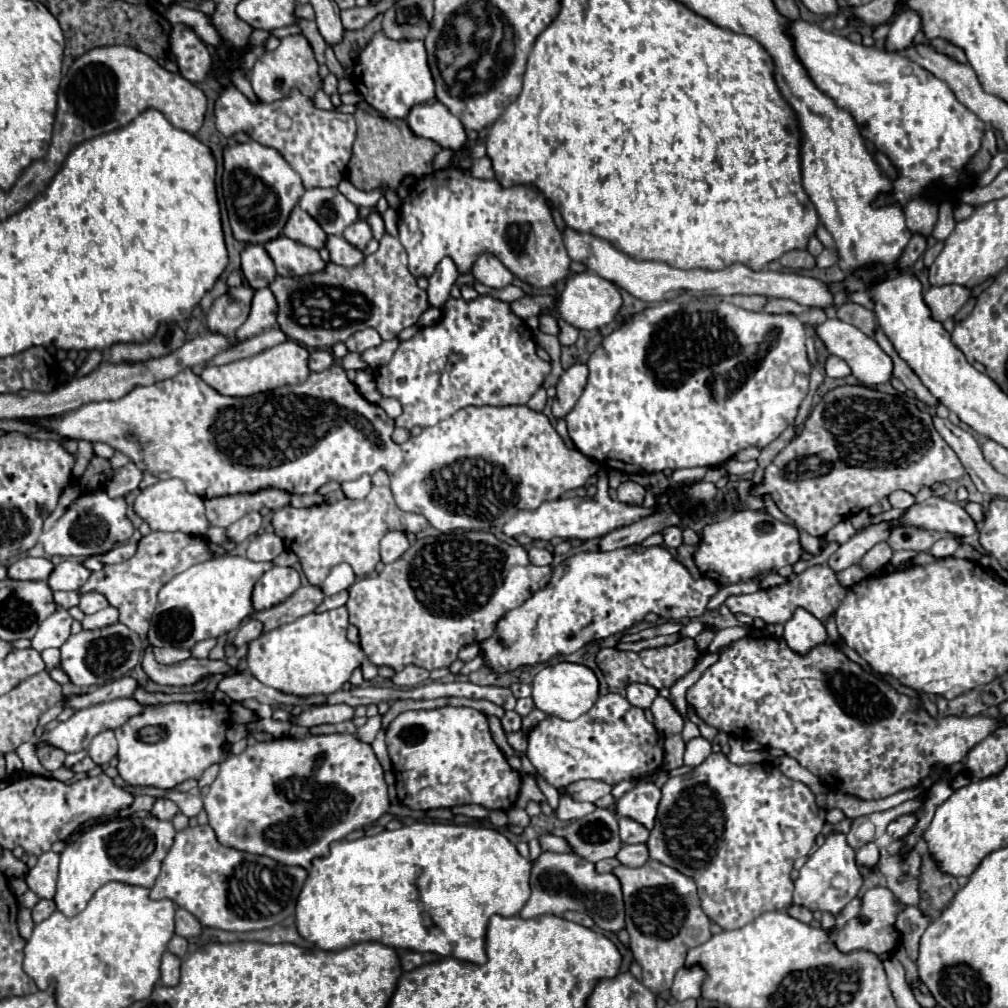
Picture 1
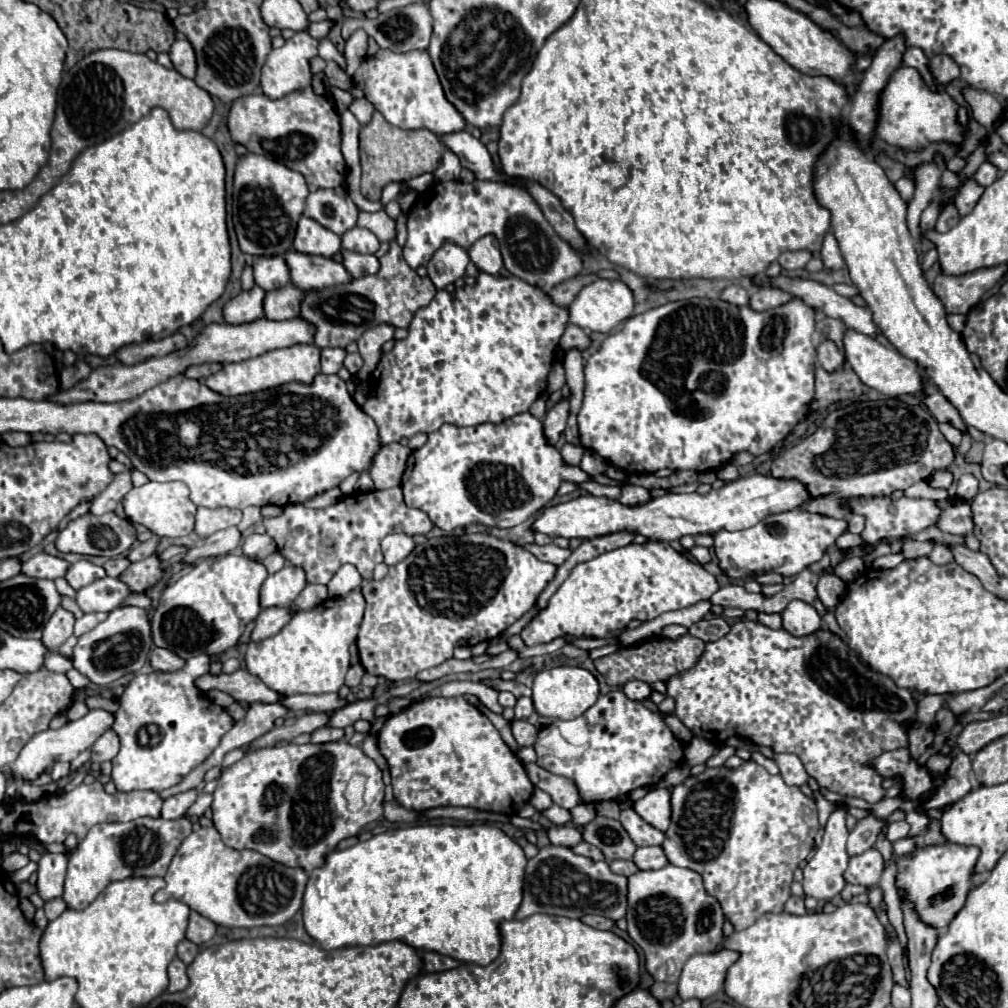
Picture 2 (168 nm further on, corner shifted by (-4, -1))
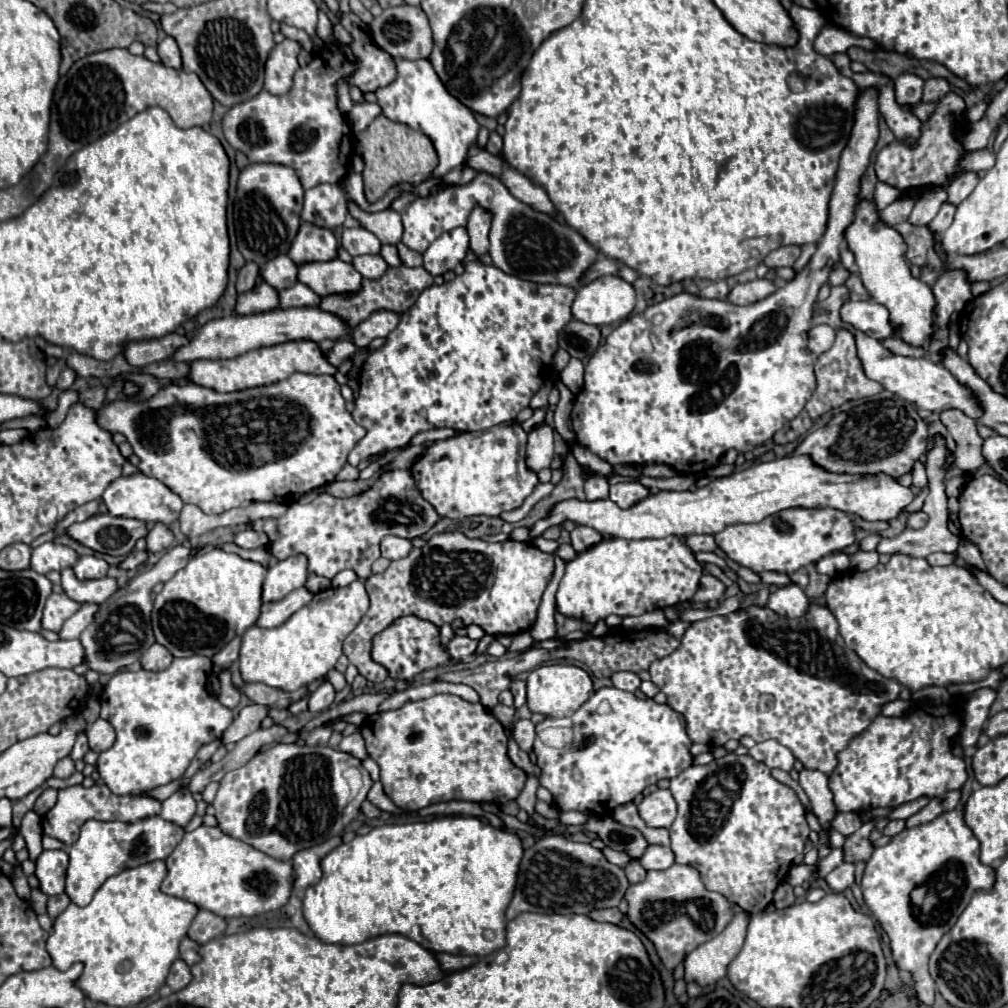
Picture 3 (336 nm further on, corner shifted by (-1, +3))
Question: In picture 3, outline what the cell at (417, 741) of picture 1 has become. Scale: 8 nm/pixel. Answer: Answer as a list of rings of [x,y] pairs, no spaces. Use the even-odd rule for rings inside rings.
[[[434,695],[430,699],[408,701],[394,711],[368,715],[362,723],[362,735],[370,757],[380,765],[380,781],[386,795],[404,809],[422,809],[442,801],[506,803],[520,795],[528,779],[528,775],[510,761],[508,737],[490,709],[480,703],[468,703],[456,695]]]

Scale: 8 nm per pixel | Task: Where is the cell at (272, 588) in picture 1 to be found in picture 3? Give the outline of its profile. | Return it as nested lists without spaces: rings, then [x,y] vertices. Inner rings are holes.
[[[296,555],[296,557],[288,557],[284,561],[278,561],[276,565],[272,565],[266,573],[264,579],[264,589],[262,589],[262,601],[280,601],[282,597],[286,597],[290,591],[300,589],[306,583],[306,557]]]

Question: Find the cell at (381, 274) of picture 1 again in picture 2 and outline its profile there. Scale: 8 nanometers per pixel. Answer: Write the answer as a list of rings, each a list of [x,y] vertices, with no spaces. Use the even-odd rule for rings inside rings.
[[[391,241],[391,249],[387,255],[381,257],[381,269],[377,275],[369,275],[369,277],[361,277],[361,279],[353,279],[347,285],[335,285],[323,291],[307,291],[305,293],[305,301],[301,305],[301,317],[311,321],[317,329],[315,333],[315,345],[317,347],[347,347],[351,341],[357,341],[367,329],[379,325],[379,323],[391,323],[393,327],[409,327],[409,321],[413,319],[413,313],[425,305],[429,305],[429,301],[435,297],[437,289],[431,283],[429,277],[419,277],[403,259],[401,255],[401,247]]]

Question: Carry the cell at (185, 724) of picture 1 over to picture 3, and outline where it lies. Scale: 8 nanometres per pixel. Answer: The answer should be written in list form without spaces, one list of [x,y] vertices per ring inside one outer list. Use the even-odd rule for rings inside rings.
[[[184,657],[174,659],[172,665],[164,671],[140,669],[136,673],[118,671],[112,675],[112,679],[108,681],[100,695],[102,701],[100,717],[114,725],[116,743],[110,747],[110,751],[104,751],[98,757],[100,777],[112,793],[116,795],[140,793],[168,785],[170,781],[178,781],[184,775],[190,761],[196,757],[198,749],[218,739],[224,733],[224,729],[232,723],[232,711],[224,707],[214,695],[212,697],[208,695],[206,671],[212,671],[212,661],[208,657]]]

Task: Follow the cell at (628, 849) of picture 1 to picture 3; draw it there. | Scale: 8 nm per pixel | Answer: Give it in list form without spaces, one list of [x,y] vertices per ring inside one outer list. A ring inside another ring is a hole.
[[[648,845],[646,853],[638,861],[644,869],[668,869],[674,863],[674,853],[664,845]]]

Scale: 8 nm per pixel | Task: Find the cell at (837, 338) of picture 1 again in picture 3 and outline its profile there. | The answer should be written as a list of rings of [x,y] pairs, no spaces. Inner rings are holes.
[[[856,331],[856,349],[858,349],[858,359],[862,361],[864,373],[868,379],[878,381],[886,391],[896,393],[898,397],[914,403],[916,407],[928,409],[928,411],[944,411],[944,409],[960,409],[964,411],[968,417],[978,419],[982,415],[982,409],[976,401],[976,397],[962,387],[948,369],[944,369],[942,365],[930,361],[928,357],[902,357],[902,355],[894,355],[890,349],[886,349],[880,341],[874,341],[874,337],[868,337],[866,333]]]

